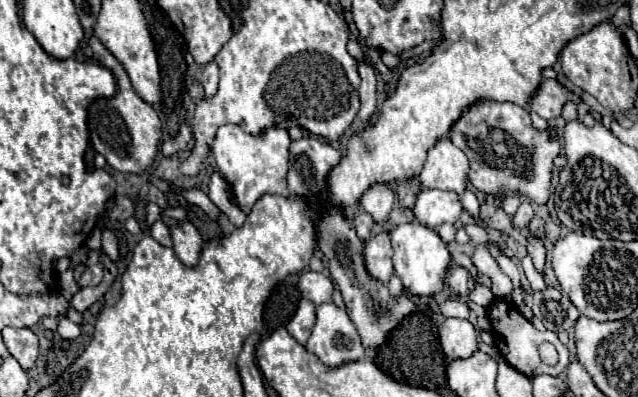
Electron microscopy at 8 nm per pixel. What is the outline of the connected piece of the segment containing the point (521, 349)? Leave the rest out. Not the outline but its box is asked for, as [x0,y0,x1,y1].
[489,300,569,378]

